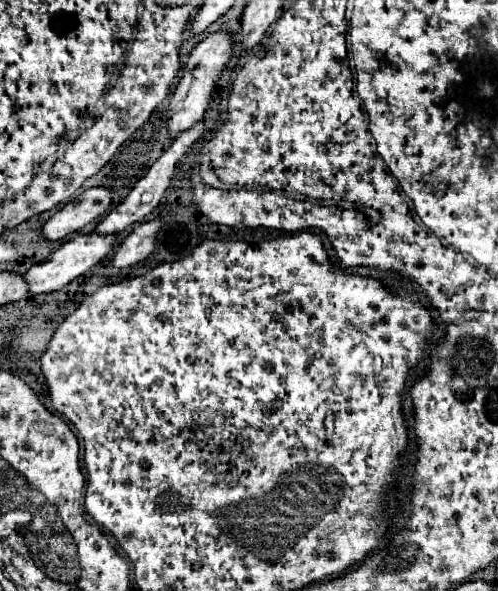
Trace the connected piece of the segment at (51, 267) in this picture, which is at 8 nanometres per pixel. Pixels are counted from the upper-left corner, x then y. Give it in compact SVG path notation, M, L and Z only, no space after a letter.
M89 233L89 235L79 235L79 237L63 243L55 253L49 255L49 259L33 265L25 273L25 283L29 285L29 295L41 295L41 293L59 291L67 283L77 279L79 275L87 273L91 267L95 267L113 249L115 237L117 235L95 235L95 233Z

